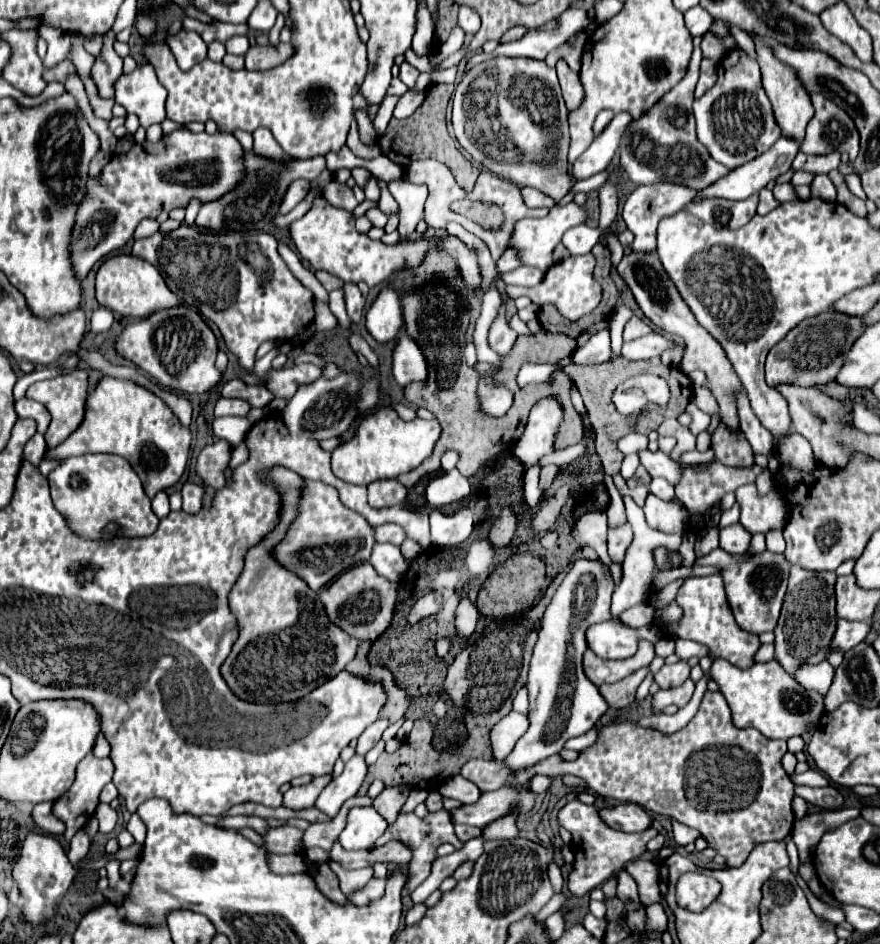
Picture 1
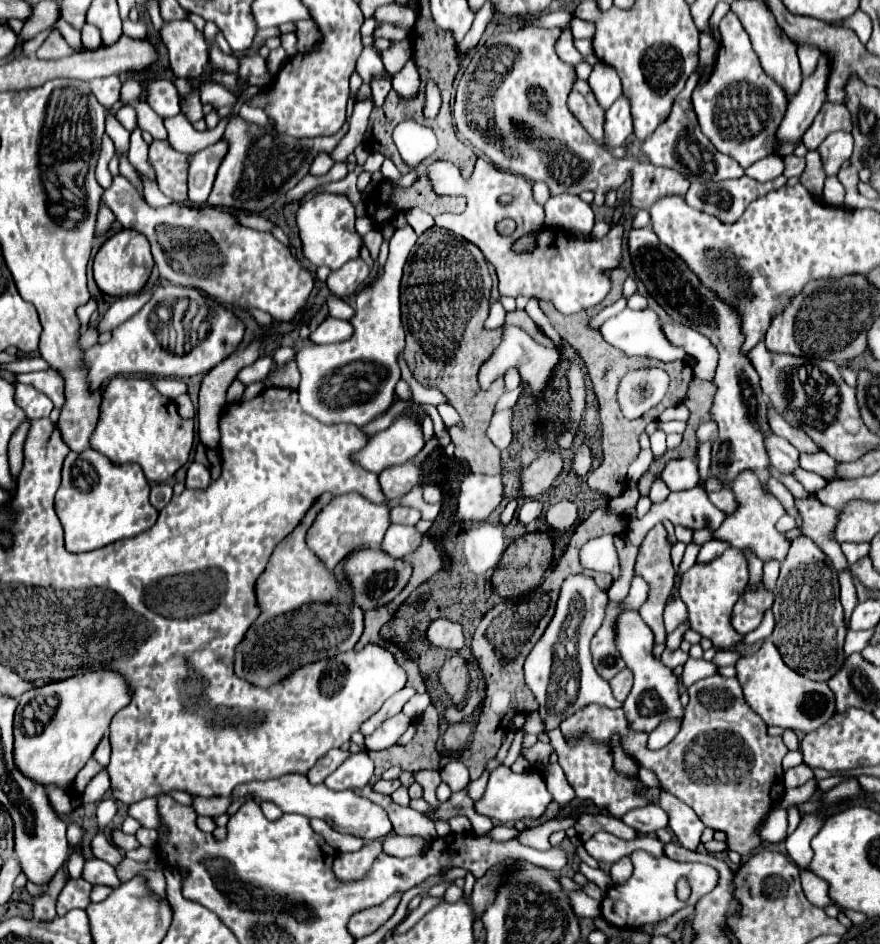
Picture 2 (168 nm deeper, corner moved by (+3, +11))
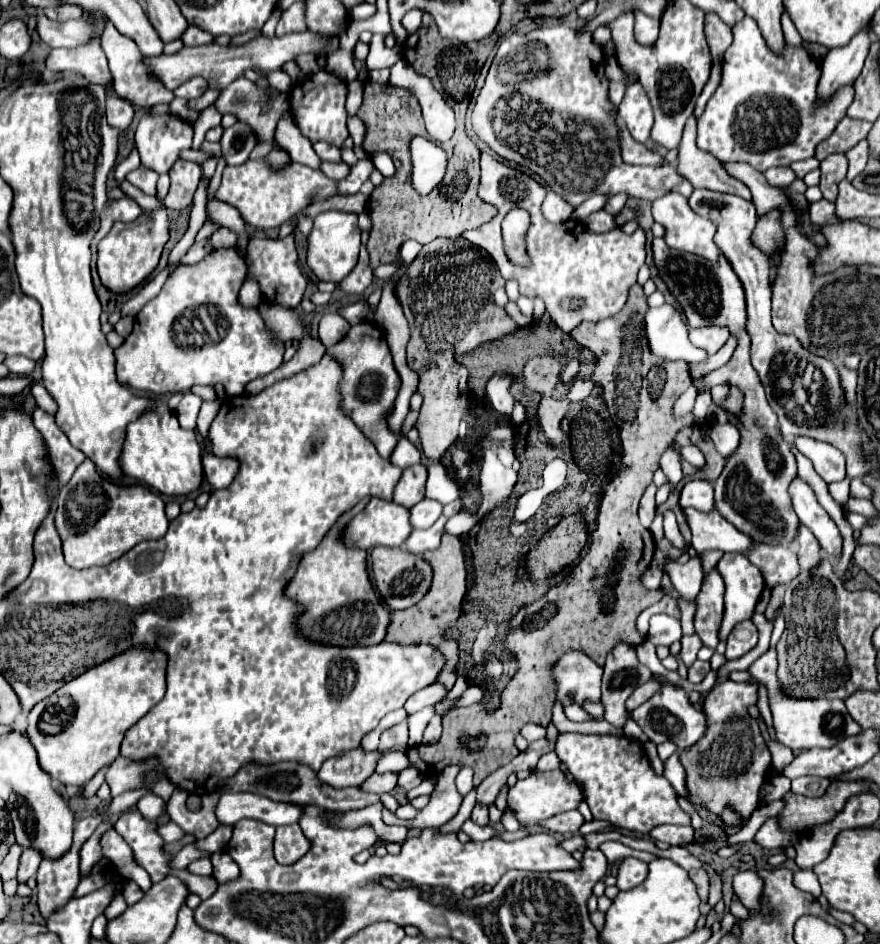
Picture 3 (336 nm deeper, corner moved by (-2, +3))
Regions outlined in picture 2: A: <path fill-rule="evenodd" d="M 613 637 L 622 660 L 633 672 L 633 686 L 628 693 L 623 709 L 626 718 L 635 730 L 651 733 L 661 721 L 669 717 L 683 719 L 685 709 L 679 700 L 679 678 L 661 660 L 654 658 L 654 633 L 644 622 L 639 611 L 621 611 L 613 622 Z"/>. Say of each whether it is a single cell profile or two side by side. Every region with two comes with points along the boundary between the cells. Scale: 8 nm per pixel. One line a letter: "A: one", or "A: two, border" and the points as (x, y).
A: one

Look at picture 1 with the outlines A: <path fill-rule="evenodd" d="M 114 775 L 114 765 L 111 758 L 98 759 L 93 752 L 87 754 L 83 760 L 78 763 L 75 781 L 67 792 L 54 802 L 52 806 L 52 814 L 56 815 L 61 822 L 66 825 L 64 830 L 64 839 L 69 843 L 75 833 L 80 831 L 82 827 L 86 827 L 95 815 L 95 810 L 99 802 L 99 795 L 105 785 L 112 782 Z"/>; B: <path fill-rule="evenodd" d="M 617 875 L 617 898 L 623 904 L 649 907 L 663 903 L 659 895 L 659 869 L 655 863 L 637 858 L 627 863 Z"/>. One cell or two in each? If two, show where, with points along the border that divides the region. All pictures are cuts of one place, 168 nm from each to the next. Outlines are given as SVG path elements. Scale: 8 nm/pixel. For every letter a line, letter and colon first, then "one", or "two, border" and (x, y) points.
A: one
B: two, border (624, 867), (636, 883), (640, 903)

